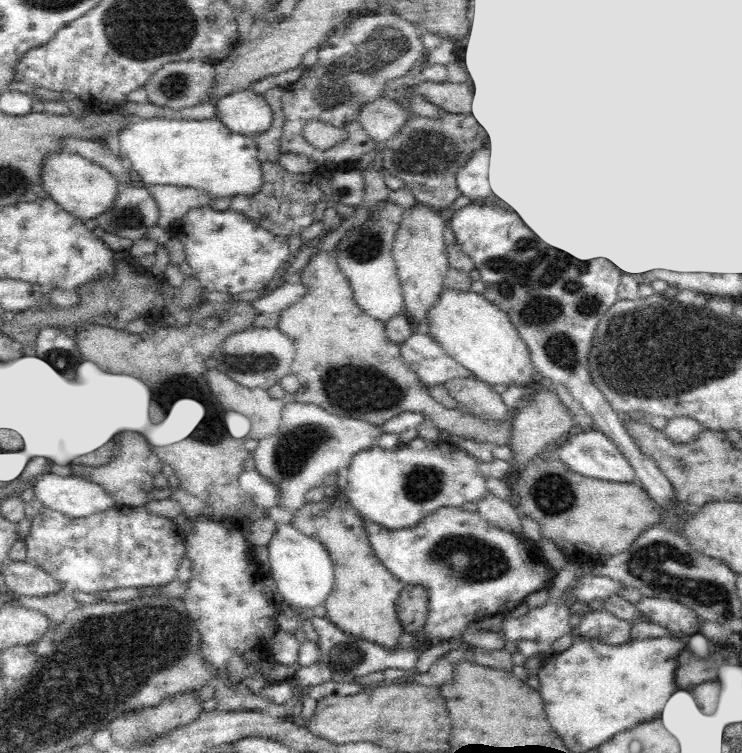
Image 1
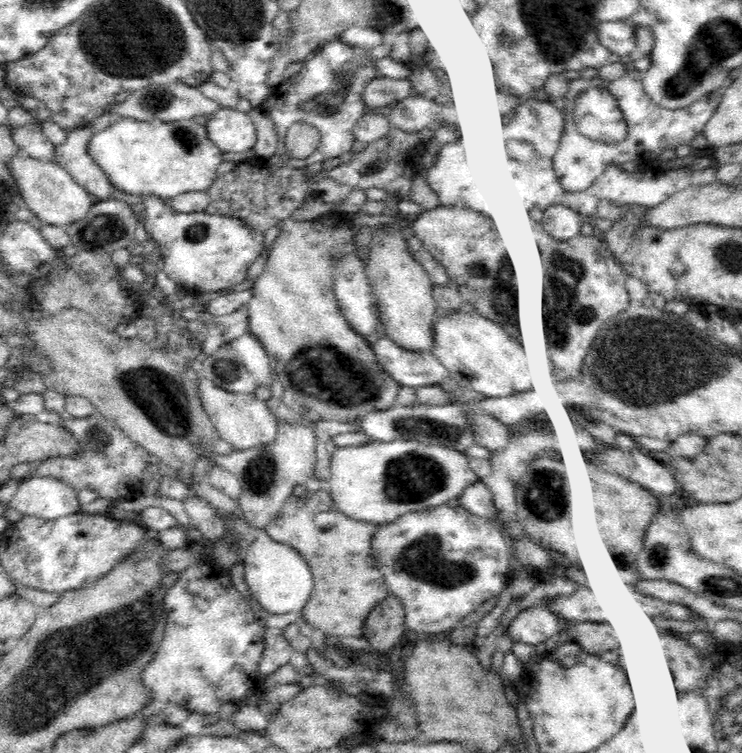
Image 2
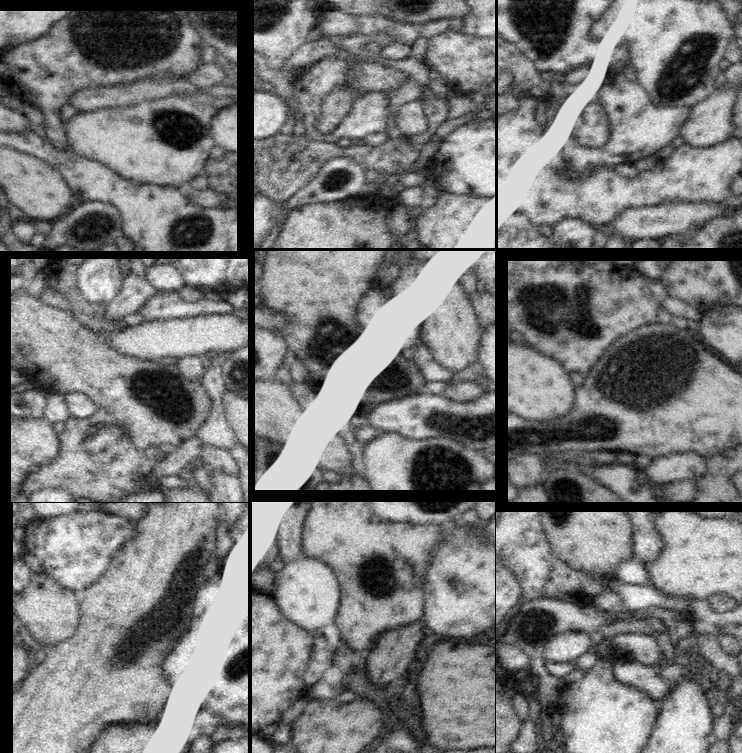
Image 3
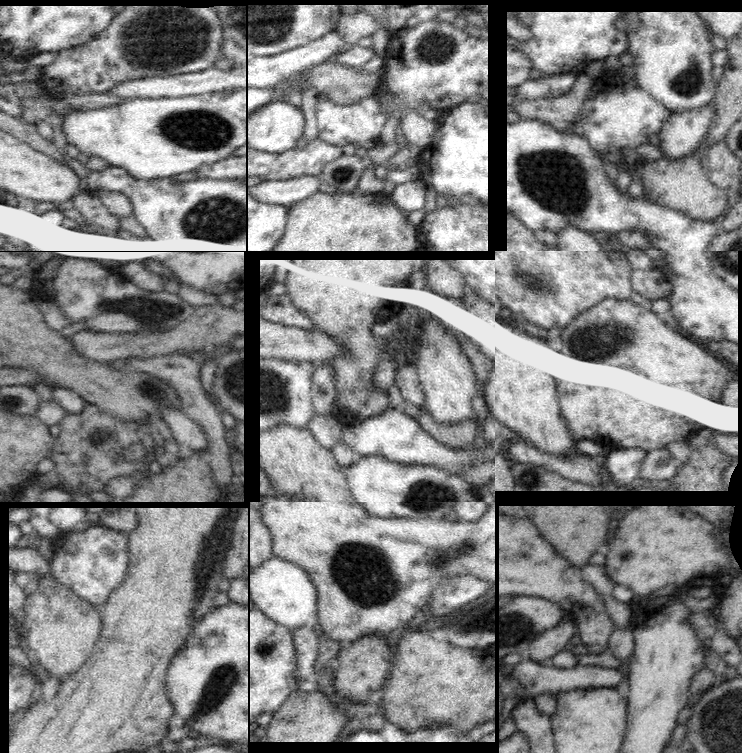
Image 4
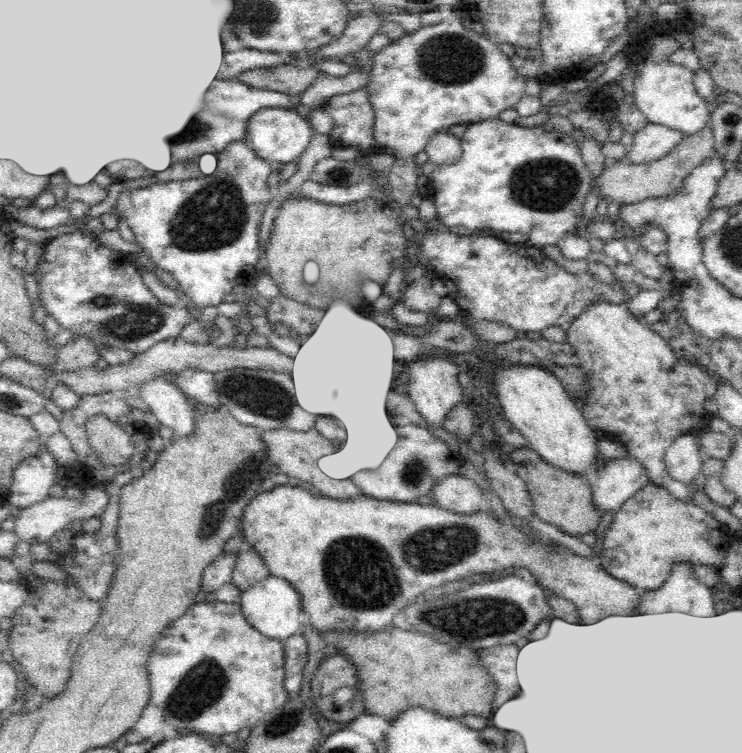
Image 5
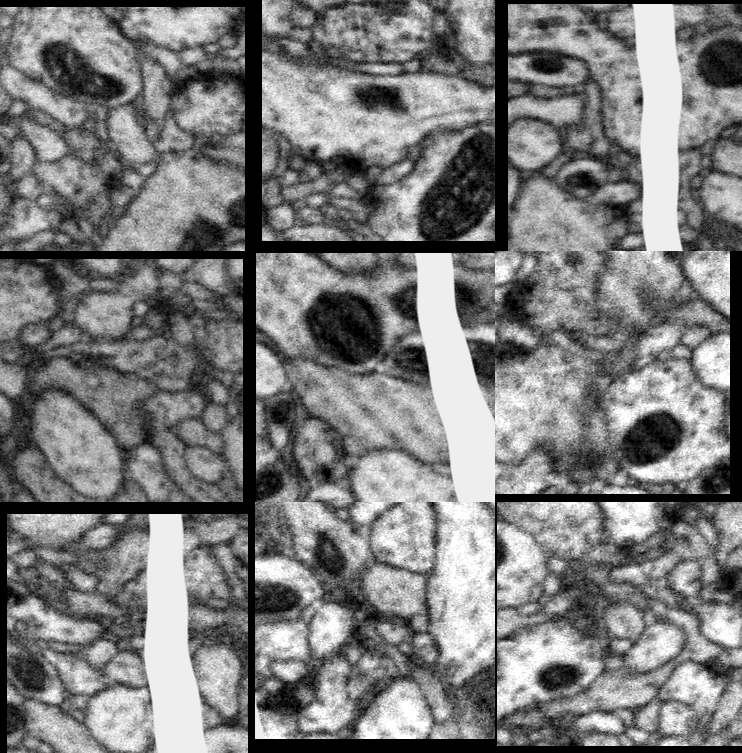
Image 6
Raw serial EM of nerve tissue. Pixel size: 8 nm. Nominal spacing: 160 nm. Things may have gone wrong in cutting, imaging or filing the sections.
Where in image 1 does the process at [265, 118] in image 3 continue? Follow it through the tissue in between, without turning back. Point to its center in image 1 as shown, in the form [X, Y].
[246, 113]

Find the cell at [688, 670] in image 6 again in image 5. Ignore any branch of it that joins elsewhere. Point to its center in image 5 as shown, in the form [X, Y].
[707, 308]

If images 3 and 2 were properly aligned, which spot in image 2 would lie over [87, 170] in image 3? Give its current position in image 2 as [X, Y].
[92, 176]

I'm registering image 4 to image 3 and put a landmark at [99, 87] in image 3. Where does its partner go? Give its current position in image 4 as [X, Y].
[133, 94]

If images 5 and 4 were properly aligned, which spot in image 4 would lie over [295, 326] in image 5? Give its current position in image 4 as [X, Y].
[308, 326]

